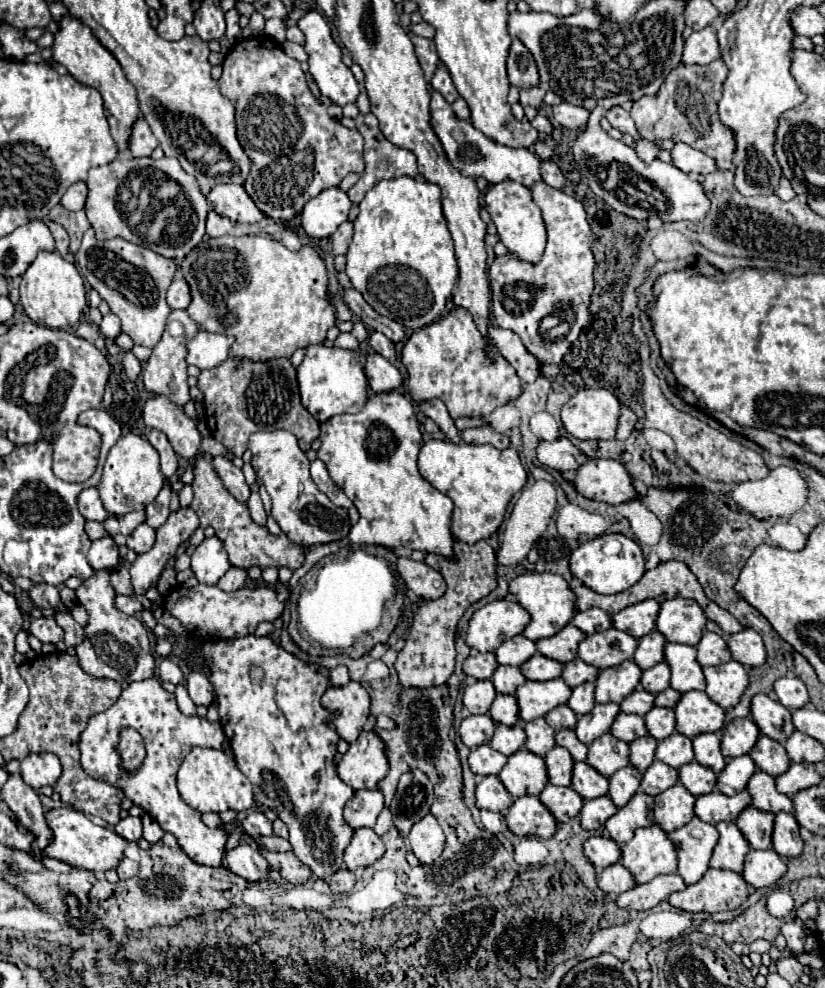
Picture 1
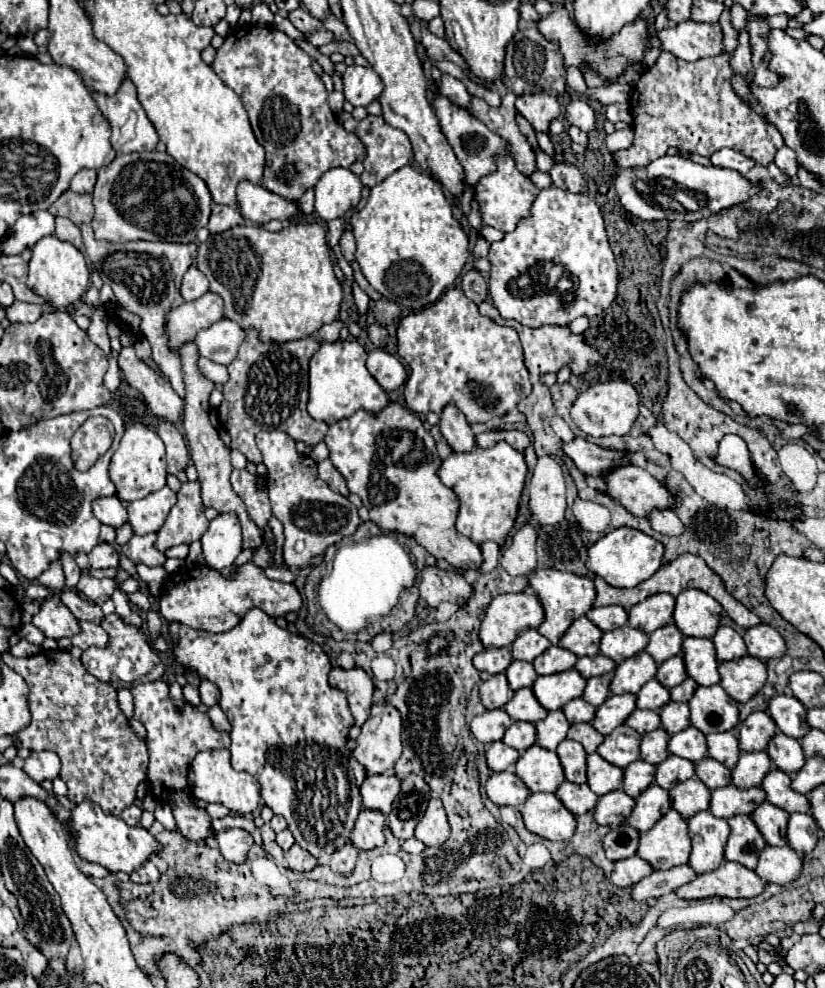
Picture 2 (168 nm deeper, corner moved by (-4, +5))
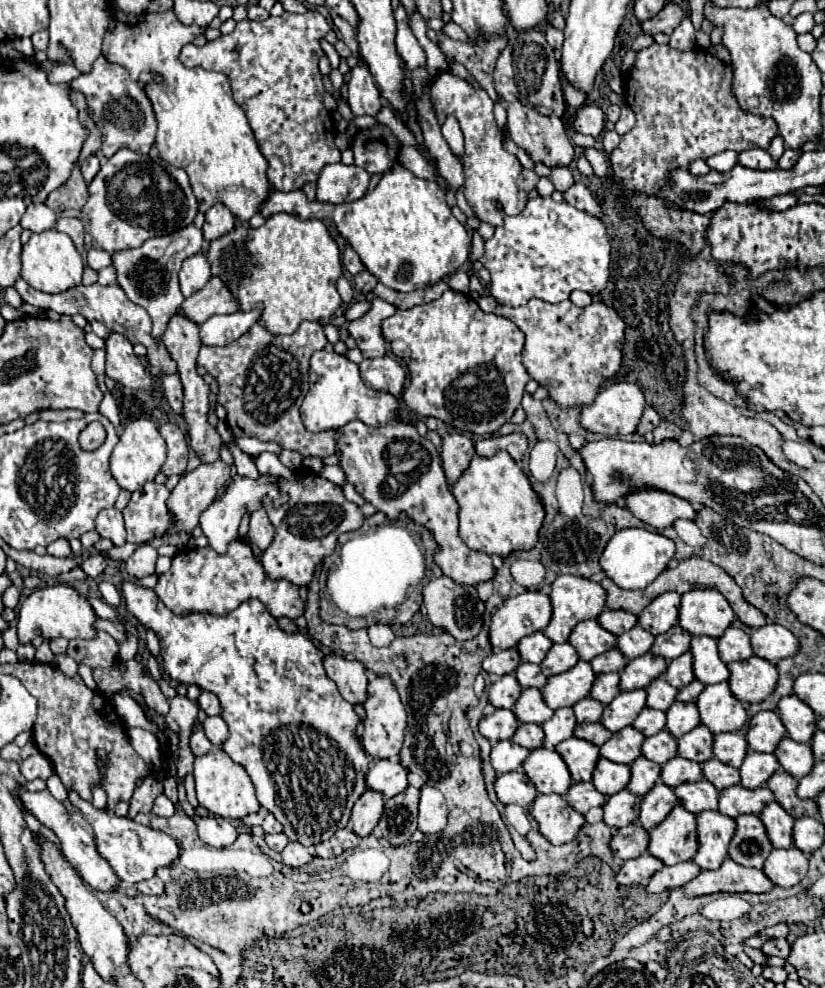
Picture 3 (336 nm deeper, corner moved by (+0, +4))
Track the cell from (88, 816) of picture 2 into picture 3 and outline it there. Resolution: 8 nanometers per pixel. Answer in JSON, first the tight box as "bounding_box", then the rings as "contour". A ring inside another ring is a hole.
{"bounding_box":[76,800,180,884],"contour":[[[78,800],[76,806],[94,830],[98,854],[110,864],[110,868],[114,870],[114,874],[120,880],[130,882],[130,884],[138,884],[142,880],[152,878],[156,868],[176,862],[180,850],[178,850],[178,844],[168,834],[164,834],[160,830],[154,830],[154,828],[148,828],[148,826],[142,826],[142,824],[130,820],[130,818],[120,818],[114,812],[98,810],[86,800]]]}

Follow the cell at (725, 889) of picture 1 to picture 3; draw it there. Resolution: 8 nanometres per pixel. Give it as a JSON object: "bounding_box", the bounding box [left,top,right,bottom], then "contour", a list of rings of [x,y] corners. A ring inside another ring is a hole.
{"bounding_box":[684,858,774,898],"contour":[[[726,858],[718,870],[702,870],[692,882],[688,882],[684,886],[684,896],[694,898],[694,896],[704,896],[714,892],[762,894],[762,892],[770,892],[772,888],[774,884],[766,878],[762,870],[746,868]]]}

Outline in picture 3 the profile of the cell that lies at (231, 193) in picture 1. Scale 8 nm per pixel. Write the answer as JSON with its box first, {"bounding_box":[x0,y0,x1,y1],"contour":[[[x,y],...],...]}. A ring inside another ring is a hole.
{"bounding_box":[260,166,470,292],"contour":[[[396,166],[392,172],[386,172],[370,194],[350,204],[308,202],[302,190],[270,190],[270,196],[260,204],[260,212],[264,218],[278,212],[290,214],[298,220],[330,218],[360,256],[366,270],[374,274],[378,282],[398,292],[428,288],[448,274],[454,274],[470,256],[470,236],[452,216],[440,186],[436,182],[416,178],[404,166]]]}

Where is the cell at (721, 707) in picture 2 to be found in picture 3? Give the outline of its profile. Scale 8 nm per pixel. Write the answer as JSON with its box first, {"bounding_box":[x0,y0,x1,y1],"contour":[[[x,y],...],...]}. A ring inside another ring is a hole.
{"bounding_box":[696,682,746,734],"contour":[[[726,682],[706,686],[700,692],[696,706],[700,712],[700,722],[712,734],[740,730],[746,722],[746,710],[744,710],[742,702],[738,702],[732,696]]]}

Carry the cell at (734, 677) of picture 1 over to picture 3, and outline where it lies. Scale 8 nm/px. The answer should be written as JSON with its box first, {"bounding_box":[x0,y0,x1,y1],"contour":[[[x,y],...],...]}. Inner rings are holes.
{"bounding_box":[728,656,776,702],"contour":[[[752,656],[748,660],[728,664],[730,692],[740,702],[760,702],[776,686],[776,666],[764,658]]]}

